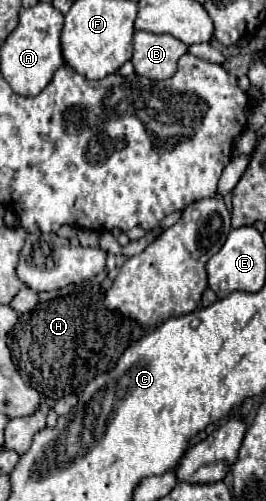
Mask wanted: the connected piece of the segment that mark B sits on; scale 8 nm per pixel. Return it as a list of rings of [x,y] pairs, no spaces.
[[[134,32],[132,38],[132,64],[136,74],[166,80],[176,72],[178,58],[186,54],[186,44],[168,36],[168,34],[150,34],[150,32]]]

